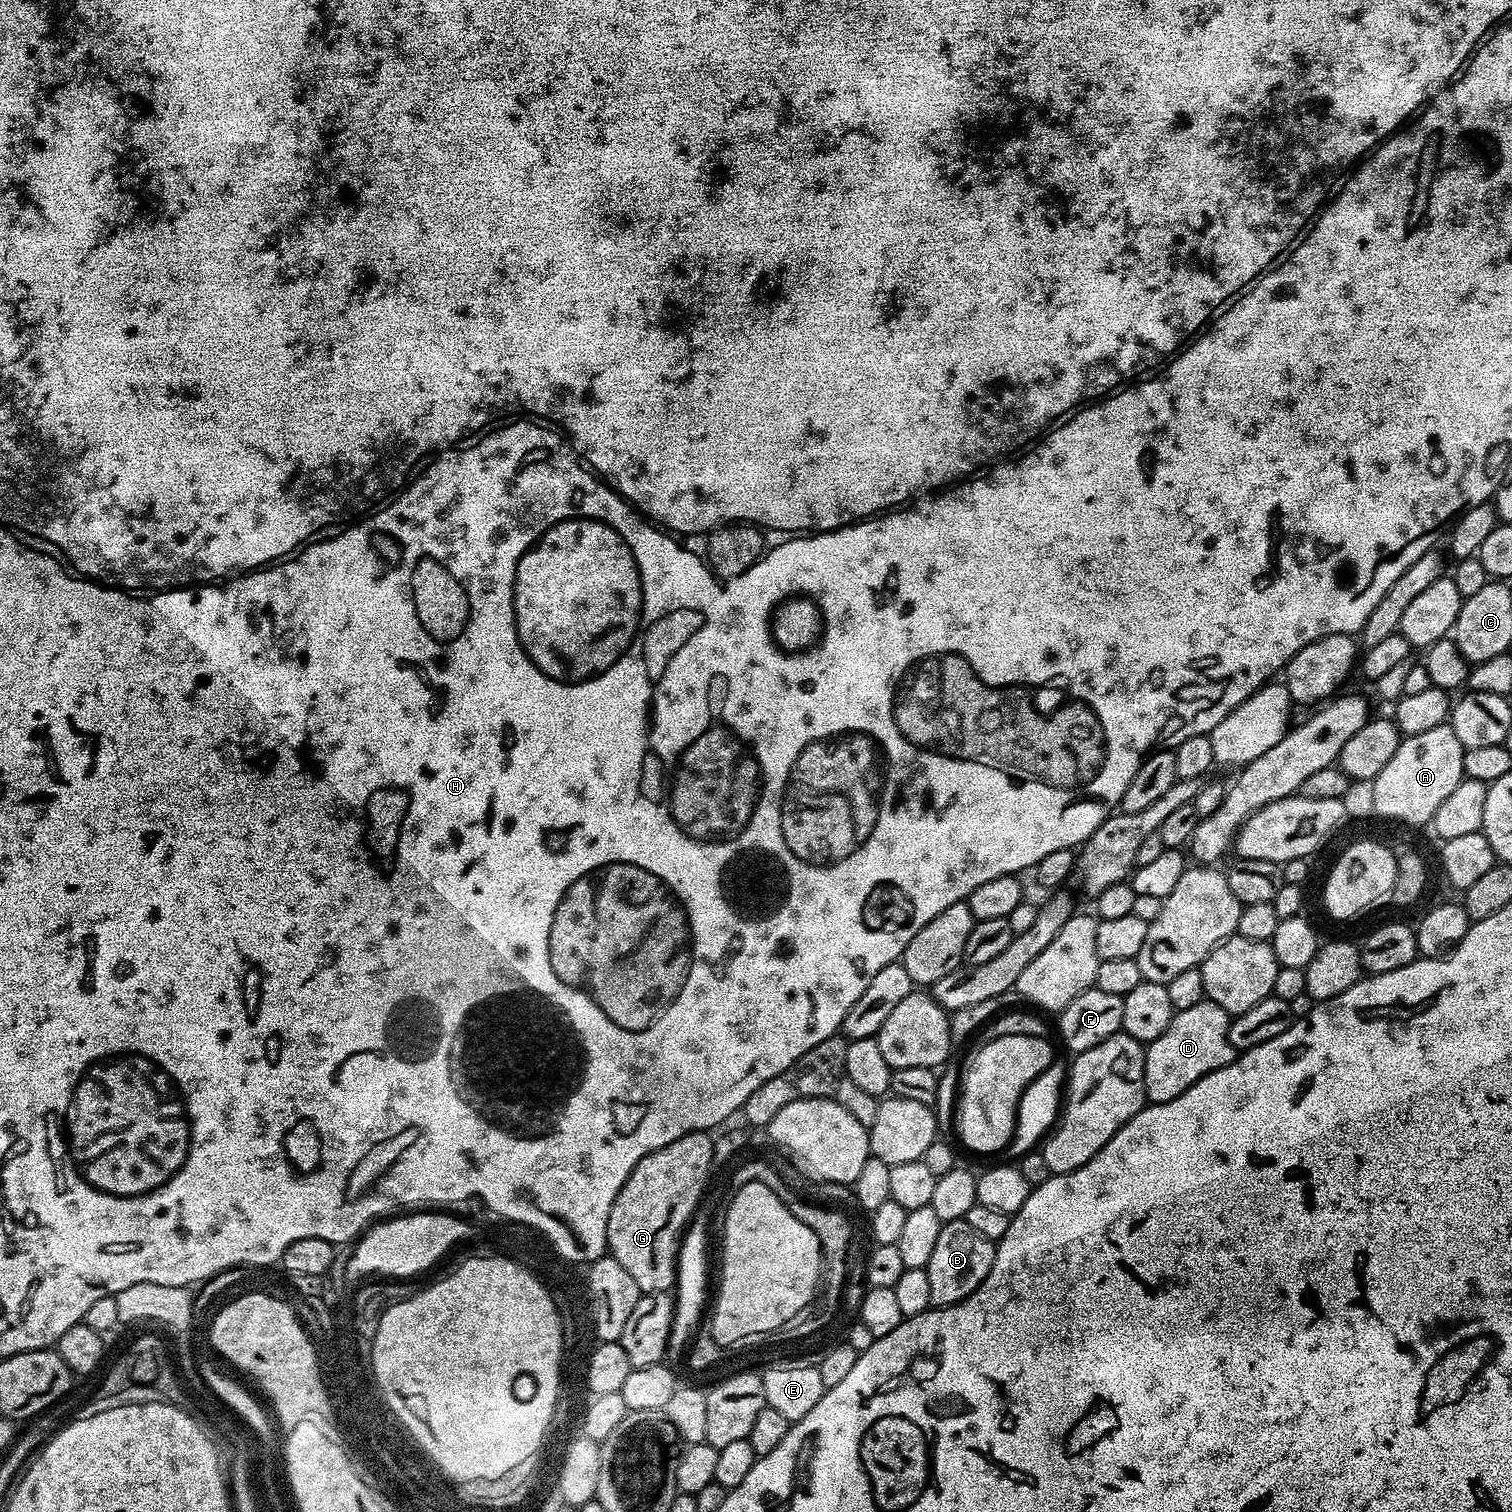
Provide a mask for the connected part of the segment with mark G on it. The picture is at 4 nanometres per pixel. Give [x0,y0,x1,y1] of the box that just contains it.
[607,1132,714,1293]

